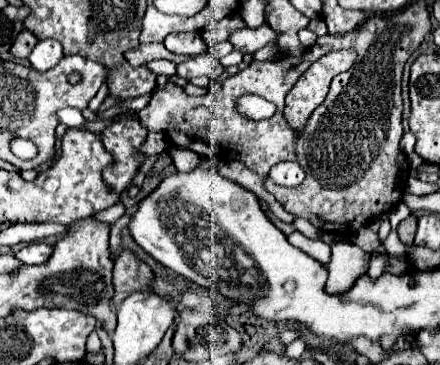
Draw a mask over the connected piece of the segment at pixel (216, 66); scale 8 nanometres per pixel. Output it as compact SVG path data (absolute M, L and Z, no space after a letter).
M199 54L193 56L181 64L177 64L177 76L181 78L195 78L195 76L207 76L211 80L217 80L223 72L223 66L219 60L215 60L209 54Z

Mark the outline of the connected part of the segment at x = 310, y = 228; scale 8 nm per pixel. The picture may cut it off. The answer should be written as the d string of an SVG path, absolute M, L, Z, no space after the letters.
M297 218L295 222L293 222L293 226L295 226L295 230L299 230L303 236L307 236L307 238L313 238L313 240L321 240L321 236L323 236L323 232L319 230L319 228L315 228L313 224L309 224L307 220L303 220L303 218Z

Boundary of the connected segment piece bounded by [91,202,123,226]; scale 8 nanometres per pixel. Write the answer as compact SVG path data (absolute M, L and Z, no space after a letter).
M119 202L119 204L115 204L115 206L111 206L111 208L103 210L103 212L93 214L91 218L93 218L93 220L99 220L101 224L109 224L109 226L111 226L111 224L117 222L121 216L123 216L123 204Z

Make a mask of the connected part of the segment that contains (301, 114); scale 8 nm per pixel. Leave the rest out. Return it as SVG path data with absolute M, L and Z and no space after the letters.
M335 50L317 60L287 96L285 118L296 134L307 123L309 116L326 98L333 76L349 70L356 59L354 50Z

